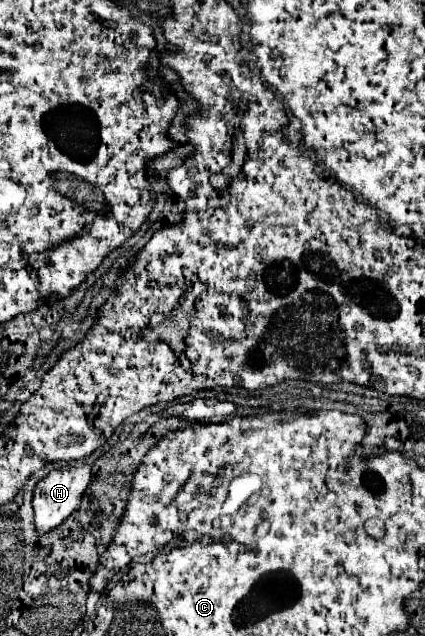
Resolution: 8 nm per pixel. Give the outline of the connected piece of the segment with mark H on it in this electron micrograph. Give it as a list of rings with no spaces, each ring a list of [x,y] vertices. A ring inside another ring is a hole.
[[[62,467],[50,471],[34,487],[34,523],[40,533],[58,527],[80,507],[82,493],[90,485],[92,467]]]

